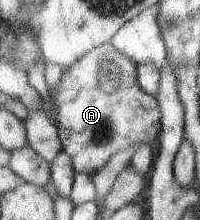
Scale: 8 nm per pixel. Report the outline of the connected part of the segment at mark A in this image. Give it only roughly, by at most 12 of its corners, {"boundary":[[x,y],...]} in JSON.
{"boundary":[[108,42],[42,98],[77,174],[157,141],[160,103]]}

